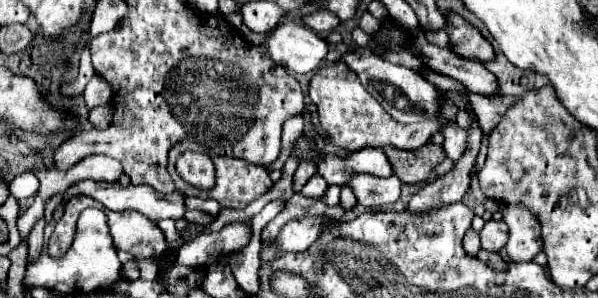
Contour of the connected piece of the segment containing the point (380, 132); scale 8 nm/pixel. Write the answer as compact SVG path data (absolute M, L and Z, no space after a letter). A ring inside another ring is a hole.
M342 62L320 66L310 80L308 96L318 106L320 124L322 124L326 136L332 140L334 146L338 146L340 150L346 150L346 152L356 152L356 150L368 148L368 146L372 146L372 148L394 146L394 148L402 148L402 150L416 150L416 148L428 144L428 140L436 132L440 132L446 124L456 124L456 114L460 110L454 102L450 102L440 92L438 94L440 114L436 118L426 118L424 122L410 124L410 126L400 124L380 106L380 102L376 102L376 98L372 98L372 94L368 94L364 90L364 86L356 78L356 74L350 68L346 68Z

